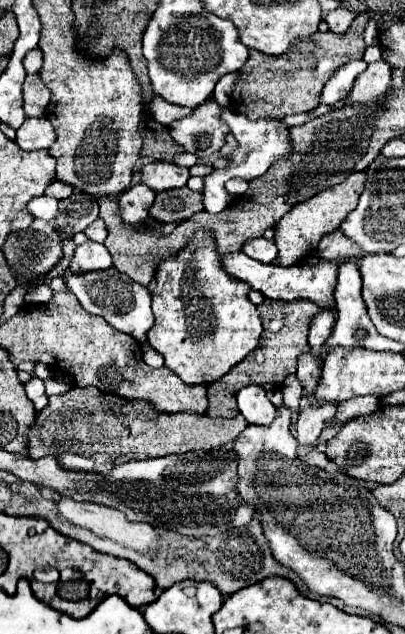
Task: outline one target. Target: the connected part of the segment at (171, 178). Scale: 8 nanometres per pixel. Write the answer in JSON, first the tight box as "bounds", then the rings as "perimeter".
{"bounds":[141,161,189,191],"perimeter":[[[155,161],[155,163],[141,167],[141,183],[153,191],[183,187],[187,183],[187,179],[189,179],[189,169],[179,167],[175,163]]]}

